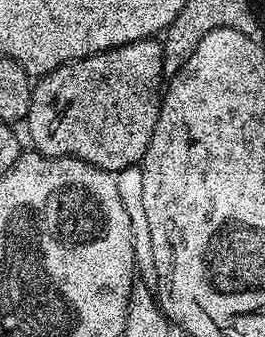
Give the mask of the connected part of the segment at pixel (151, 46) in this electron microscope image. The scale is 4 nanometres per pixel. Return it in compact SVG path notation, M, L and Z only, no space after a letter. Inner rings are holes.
M156 37L69 62L36 79L27 119L32 149L52 158L78 158L110 172L136 166L151 144L161 111L162 93L161 42Z

